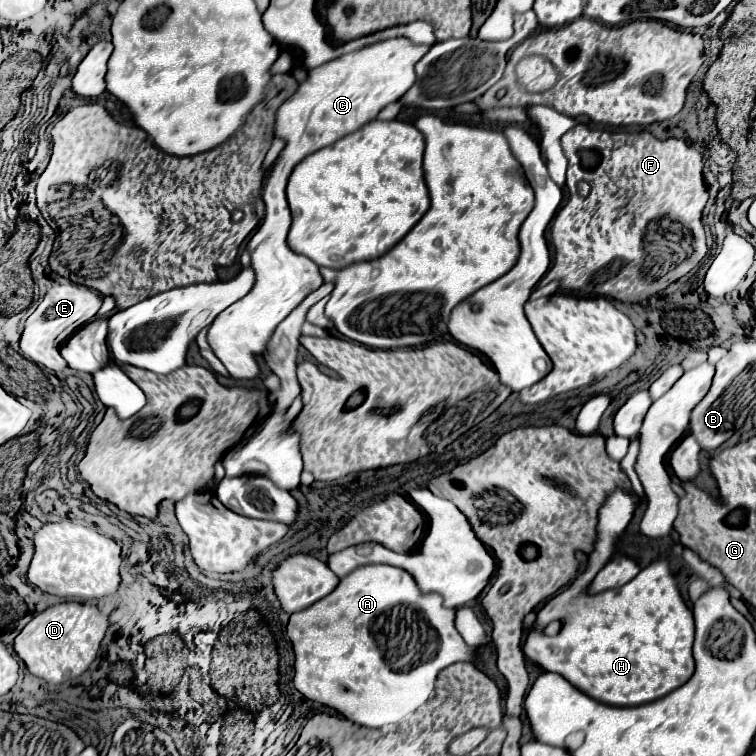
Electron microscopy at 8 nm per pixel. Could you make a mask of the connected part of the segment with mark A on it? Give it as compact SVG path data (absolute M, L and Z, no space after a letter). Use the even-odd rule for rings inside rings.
M362 565L362 567L356 567L352 573L348 573L346 577L340 579L340 583L336 585L336 589L330 595L312 603L304 611L296 611L296 613L290 615L288 637L292 641L294 655L296 655L296 661L294 661L294 685L296 685L296 689L304 697L332 707L332 709L340 711L346 719L350 719L358 725L364 725L364 727L384 727L384 725L390 725L390 723L400 723L406 715L414 713L430 697L430 693L434 691L436 677L444 667L448 667L452 663L458 663L458 661L476 663L474 661L474 649L464 643L464 639L460 637L460 633L454 627L454 609L446 609L442 605L440 595L422 593L410 573L406 573L404 569L392 567L392 565Z

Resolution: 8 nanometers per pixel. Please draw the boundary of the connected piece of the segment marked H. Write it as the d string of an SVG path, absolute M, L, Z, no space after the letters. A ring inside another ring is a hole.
M622 487L606 495L600 507L596 543L588 555L586 569L566 591L554 595L538 611L538 629L524 643L524 655L544 671L558 673L588 697L616 707L656 701L682 687L694 673L694 617L678 591L675 577L670 575L666 559L654 561L624 587L596 595L588 593L588 584L613 555L618 538L633 517L636 503L638 495ZM550 621L562 623L560 633L554 637L546 637L540 631Z

